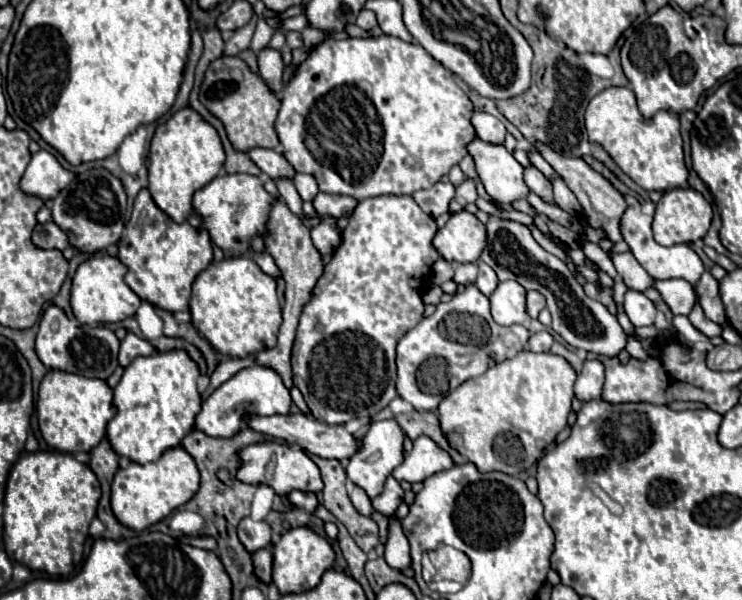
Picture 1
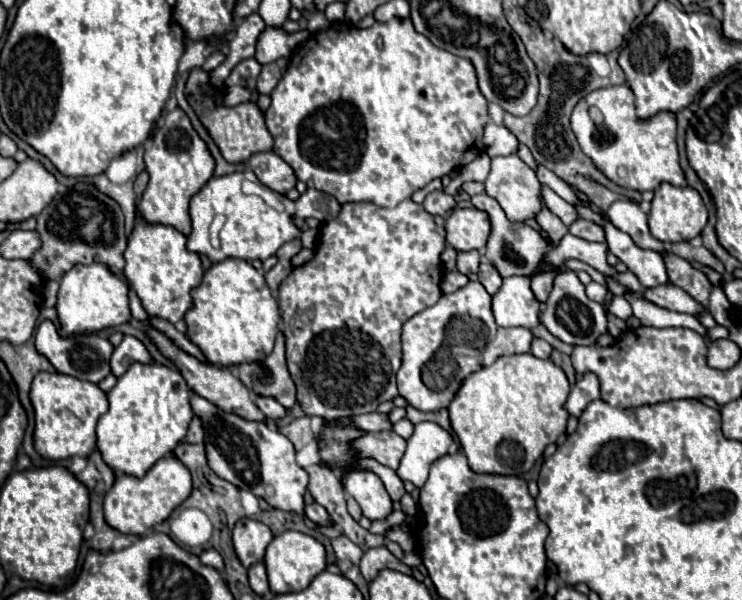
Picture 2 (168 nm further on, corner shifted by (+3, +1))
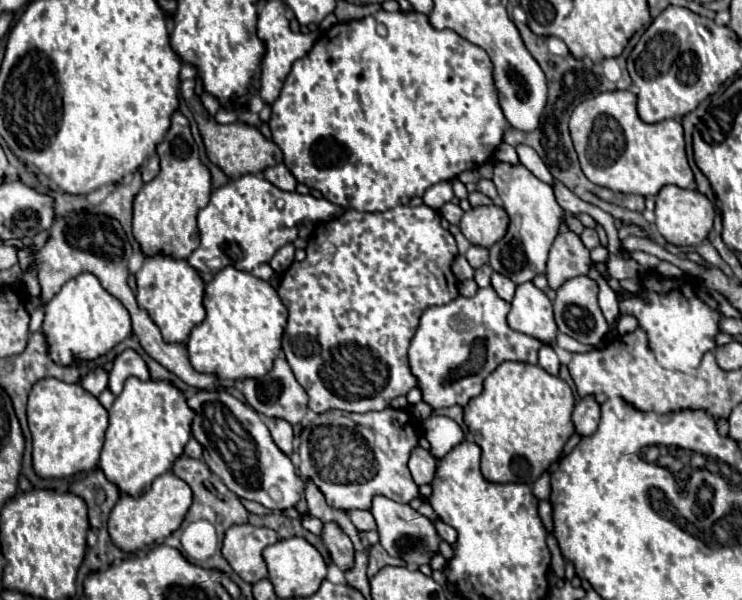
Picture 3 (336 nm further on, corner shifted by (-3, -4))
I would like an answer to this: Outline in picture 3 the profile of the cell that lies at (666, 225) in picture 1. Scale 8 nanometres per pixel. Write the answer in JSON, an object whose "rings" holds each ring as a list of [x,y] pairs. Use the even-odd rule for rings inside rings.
{"rings":[[[666,185],[660,189],[660,193],[656,197],[654,225],[656,225],[658,233],[672,245],[680,245],[680,247],[700,245],[712,229],[712,219],[714,219],[712,203],[706,199],[706,195],[702,195],[696,189],[682,189],[676,185]]]}

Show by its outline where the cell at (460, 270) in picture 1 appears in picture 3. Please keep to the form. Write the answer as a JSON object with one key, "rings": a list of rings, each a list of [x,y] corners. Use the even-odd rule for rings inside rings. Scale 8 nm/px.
{"rings":[[[470,245],[470,249],[466,251],[466,259],[468,259],[468,263],[474,269],[478,269],[484,263],[488,263],[488,249],[486,247],[480,247],[480,245]]]}

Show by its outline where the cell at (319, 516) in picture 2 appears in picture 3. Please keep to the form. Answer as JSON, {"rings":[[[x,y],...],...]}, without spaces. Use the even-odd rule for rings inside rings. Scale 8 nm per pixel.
{"rings":[[[326,523],[322,539],[330,551],[334,565],[340,571],[350,571],[354,567],[354,545],[350,537],[344,535],[336,523]]]}

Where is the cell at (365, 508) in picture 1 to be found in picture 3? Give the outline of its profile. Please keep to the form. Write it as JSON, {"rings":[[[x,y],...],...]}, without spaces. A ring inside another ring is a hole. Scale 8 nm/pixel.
{"rings":[[[350,511],[350,521],[358,531],[372,531],[376,529],[376,521],[370,511]]]}

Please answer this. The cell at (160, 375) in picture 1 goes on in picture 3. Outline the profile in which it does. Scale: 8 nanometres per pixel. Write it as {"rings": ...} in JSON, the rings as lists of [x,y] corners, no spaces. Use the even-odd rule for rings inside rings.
{"rings":[[[130,377],[124,383],[124,391],[118,395],[114,405],[108,411],[108,429],[104,447],[100,453],[100,469],[104,471],[106,479],[114,483],[122,493],[130,497],[140,497],[156,477],[168,473],[172,469],[172,463],[182,455],[184,445],[192,437],[190,423],[192,423],[194,411],[186,407],[184,395],[168,381],[140,381]]]}

